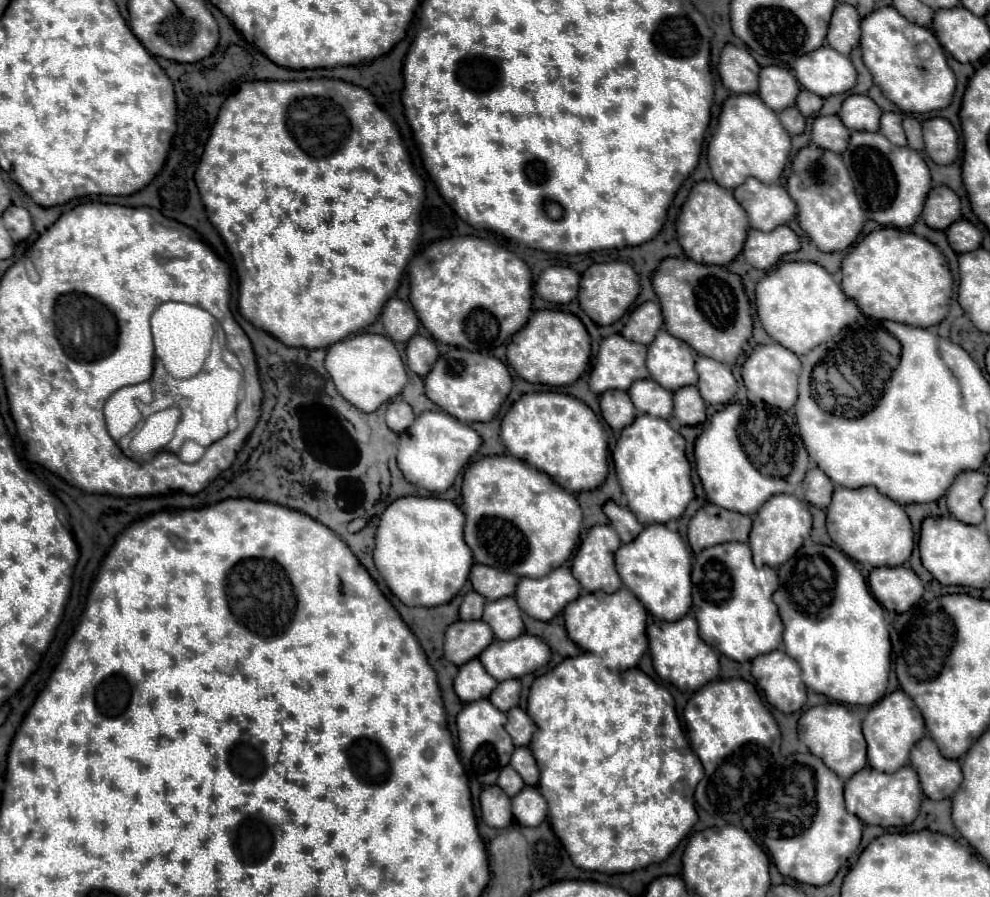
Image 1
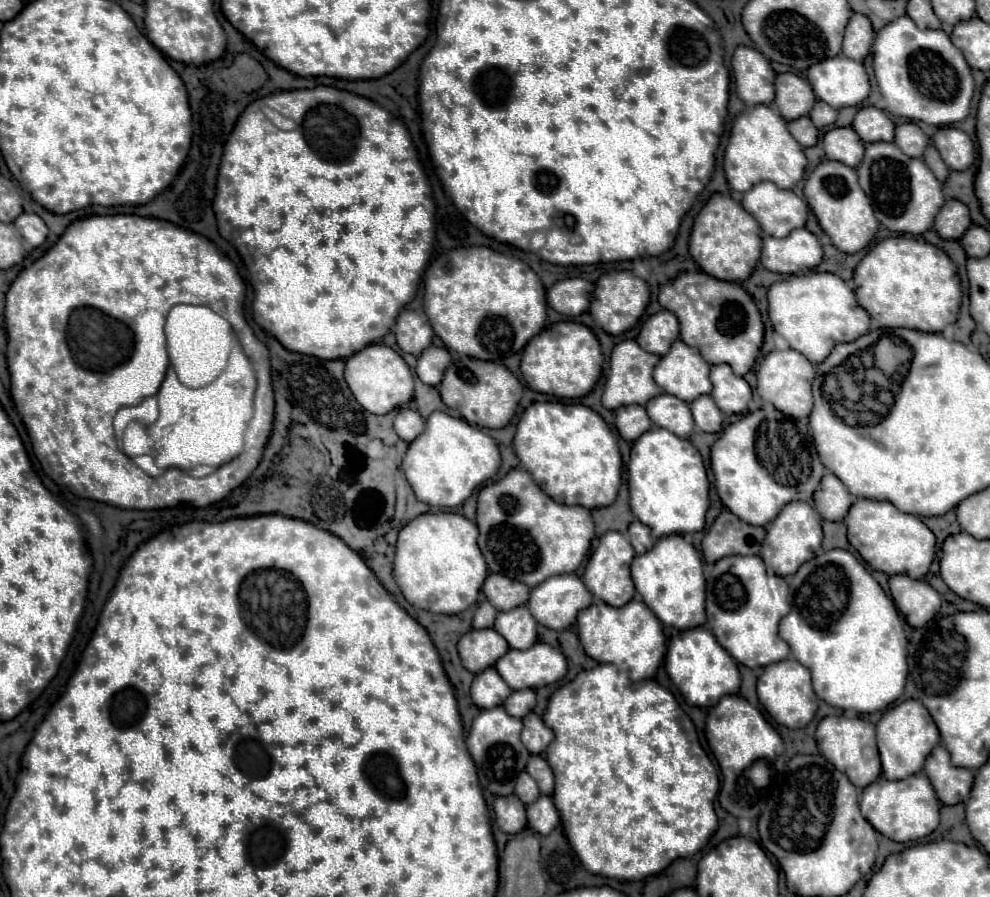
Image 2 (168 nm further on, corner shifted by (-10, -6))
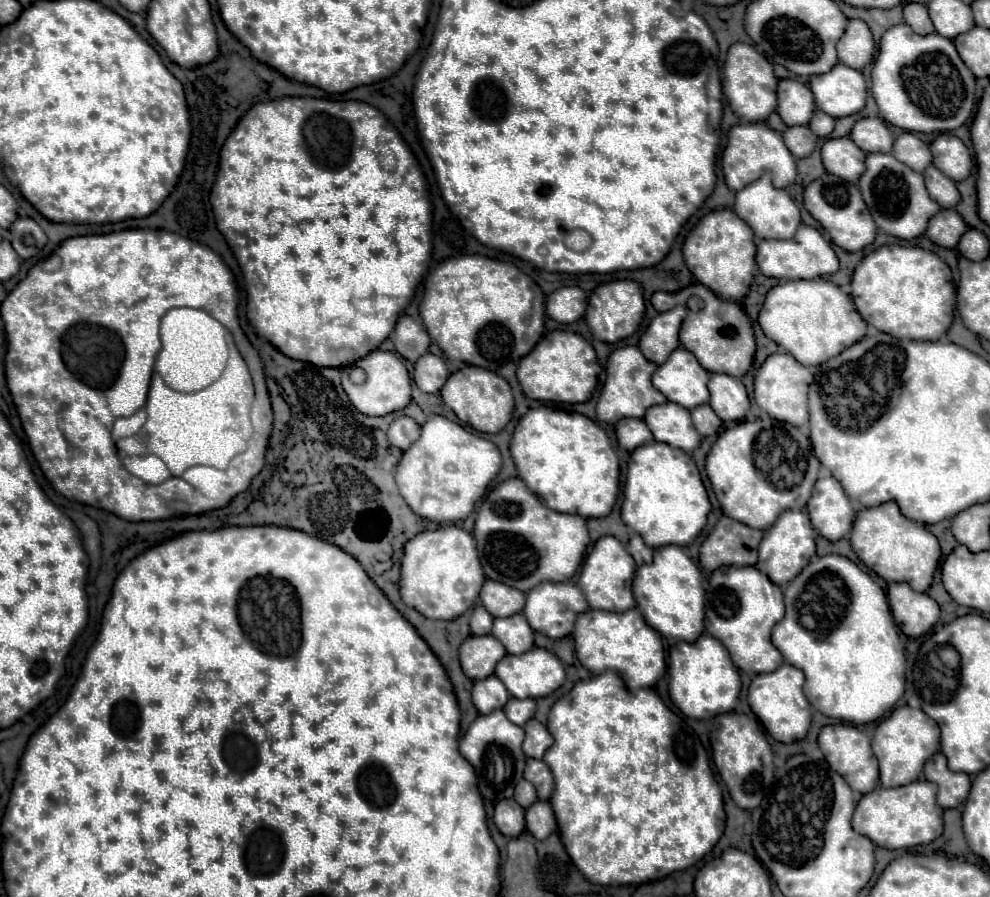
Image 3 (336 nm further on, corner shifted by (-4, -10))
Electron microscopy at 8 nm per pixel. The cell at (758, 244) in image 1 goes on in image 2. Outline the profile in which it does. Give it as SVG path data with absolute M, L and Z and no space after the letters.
M794 229L784 239L764 237L760 263L774 273L800 273L812 269L822 259L822 245L808 229Z

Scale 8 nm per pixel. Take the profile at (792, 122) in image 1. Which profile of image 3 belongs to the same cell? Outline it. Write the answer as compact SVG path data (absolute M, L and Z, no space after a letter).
M788 127L784 133L784 143L788 145L790 153L796 157L796 159L802 159L802 157L808 157L812 151L814 151L814 145L816 145L816 135L808 129L808 127Z

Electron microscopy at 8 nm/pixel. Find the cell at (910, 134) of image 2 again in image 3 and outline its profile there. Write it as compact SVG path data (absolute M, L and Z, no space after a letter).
M914 133L898 135L898 139L894 143L894 149L892 149L892 155L900 163L914 169L916 173L922 173L932 163L930 147L922 139L918 139Z

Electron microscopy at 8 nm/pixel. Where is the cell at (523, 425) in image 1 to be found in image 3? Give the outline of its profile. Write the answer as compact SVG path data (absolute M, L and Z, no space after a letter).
M552 407L530 409L514 429L510 453L518 475L546 507L582 517L610 515L618 497L620 465L604 429L592 419Z

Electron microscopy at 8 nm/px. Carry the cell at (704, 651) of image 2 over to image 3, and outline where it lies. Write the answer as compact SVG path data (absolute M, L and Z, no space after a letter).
M704 633L698 637L696 643L678 641L670 649L668 671L670 671L670 699L686 717L712 719L736 707L740 695L740 675L722 641L714 639L712 635Z

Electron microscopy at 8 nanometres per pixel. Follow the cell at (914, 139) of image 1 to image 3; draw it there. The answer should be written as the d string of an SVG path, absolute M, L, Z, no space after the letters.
M930 165L924 171L924 179L928 185L928 193L930 197L942 207L942 209L952 209L960 203L960 193L956 189L956 183L948 177L944 177L944 173L940 173L934 165Z

